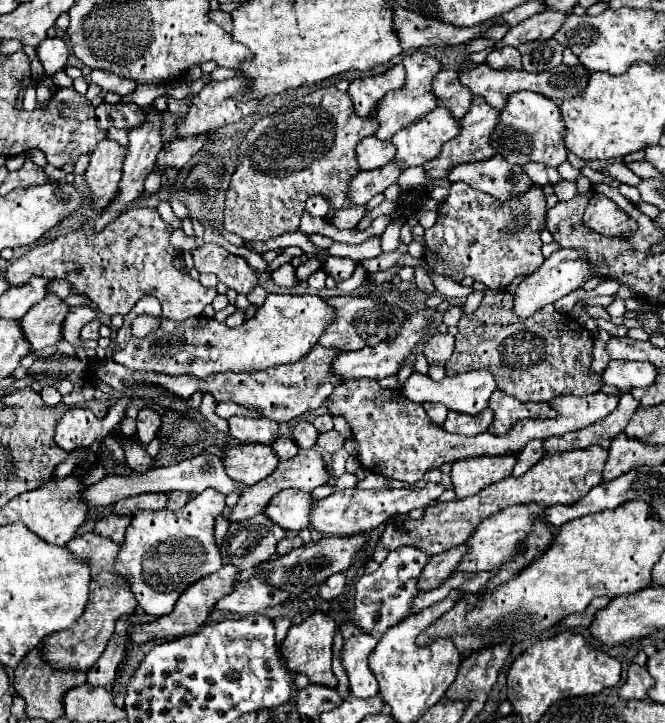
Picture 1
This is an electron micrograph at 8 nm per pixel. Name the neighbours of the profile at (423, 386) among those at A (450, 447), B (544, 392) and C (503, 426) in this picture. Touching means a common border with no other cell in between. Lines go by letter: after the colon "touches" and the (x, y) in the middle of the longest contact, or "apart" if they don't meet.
A: touches (409, 399)
B: touches (475, 370)
C: touches (489, 398)

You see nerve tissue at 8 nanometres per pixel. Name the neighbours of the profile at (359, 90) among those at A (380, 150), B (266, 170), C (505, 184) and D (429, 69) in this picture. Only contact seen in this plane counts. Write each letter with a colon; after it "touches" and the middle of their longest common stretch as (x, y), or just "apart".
A: apart
B: touches (353, 108)
C: apart
D: touches (391, 90)

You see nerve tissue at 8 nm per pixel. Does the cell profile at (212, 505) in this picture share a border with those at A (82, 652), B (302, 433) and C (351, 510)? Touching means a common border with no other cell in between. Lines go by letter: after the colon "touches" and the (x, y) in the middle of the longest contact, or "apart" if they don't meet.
A: touches (123, 578)
B: apart
C: apart

